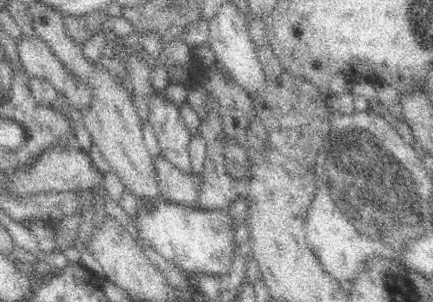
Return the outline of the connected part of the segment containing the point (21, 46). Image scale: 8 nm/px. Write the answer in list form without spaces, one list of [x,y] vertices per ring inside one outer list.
[[[21,35],[17,39],[17,45],[19,61],[29,79],[48,81],[57,92],[65,95],[70,106],[78,110],[91,102],[89,89],[73,81],[60,60],[56,59],[48,45],[38,36]]]

